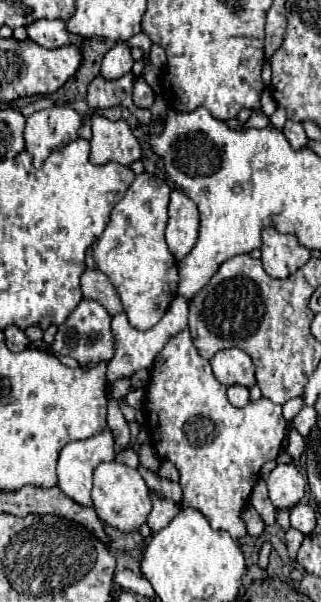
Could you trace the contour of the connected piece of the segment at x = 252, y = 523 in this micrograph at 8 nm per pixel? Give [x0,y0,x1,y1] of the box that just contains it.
[241,507,265,537]

